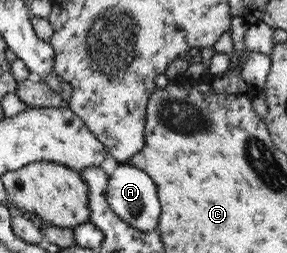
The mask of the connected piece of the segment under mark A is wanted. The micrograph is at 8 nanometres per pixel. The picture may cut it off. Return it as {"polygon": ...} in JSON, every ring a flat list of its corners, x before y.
{"polygon":[[123,162,118,163,118,166,108,176,108,184,105,188,107,190,106,202,114,214,119,216,121,221,126,221,126,224,134,230,140,232,155,230,161,206,156,200,157,194,152,179,143,170]]}

